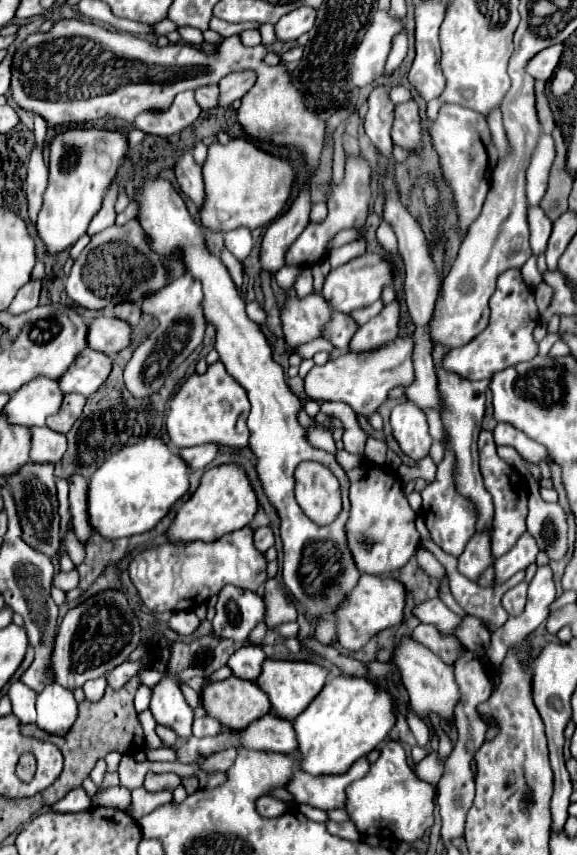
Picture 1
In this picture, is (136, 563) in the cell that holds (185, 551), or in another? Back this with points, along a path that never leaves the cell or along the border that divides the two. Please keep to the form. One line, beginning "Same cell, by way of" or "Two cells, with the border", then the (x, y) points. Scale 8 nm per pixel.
Same cell, by way of (142, 556)

